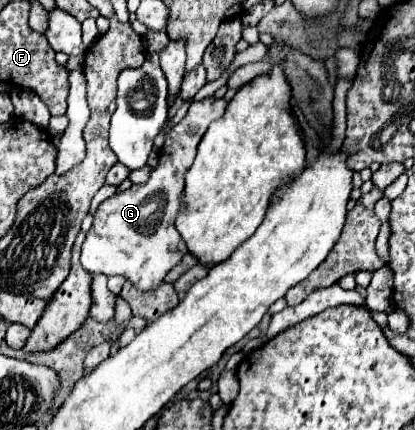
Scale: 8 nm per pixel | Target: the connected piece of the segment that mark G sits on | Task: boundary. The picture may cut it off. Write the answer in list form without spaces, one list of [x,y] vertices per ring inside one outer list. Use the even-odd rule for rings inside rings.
[[[216,97],[194,101],[184,119],[166,133],[159,153],[158,167],[150,179],[144,185],[132,185],[128,191],[100,203],[94,215],[94,223],[86,233],[81,248],[80,263],[88,273],[124,275],[140,291],[144,291],[156,289],[166,273],[176,263],[180,263],[180,259],[186,255],[186,247],[180,233],[176,231],[174,219],[180,211],[184,173],[190,169],[196,157],[196,147],[208,125],[224,115],[226,105],[228,103],[224,99]]]

